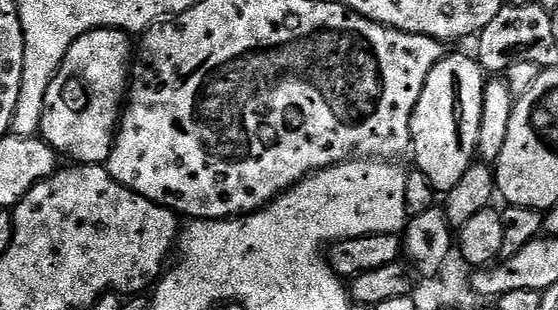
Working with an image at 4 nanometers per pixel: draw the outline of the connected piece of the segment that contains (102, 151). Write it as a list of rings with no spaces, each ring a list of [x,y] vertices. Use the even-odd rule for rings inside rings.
[[[100,29],[88,32],[68,48],[58,75],[50,81],[50,87],[44,96],[42,113],[42,141],[51,146],[59,155],[67,154],[70,160],[78,164],[102,164],[109,159],[110,149],[114,147],[116,131],[124,113],[124,99],[128,94],[128,79],[131,77],[132,62],[131,35],[125,30]]]

